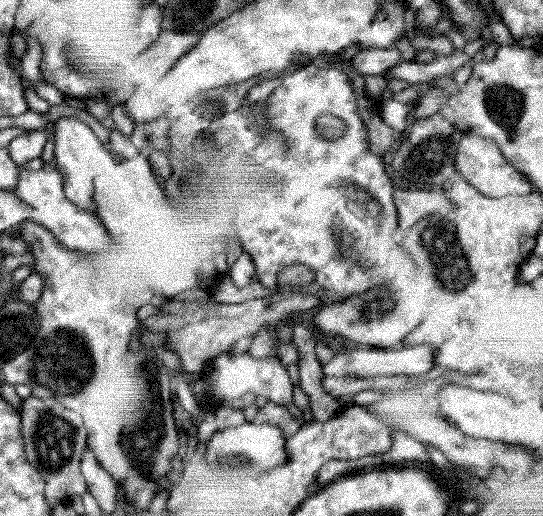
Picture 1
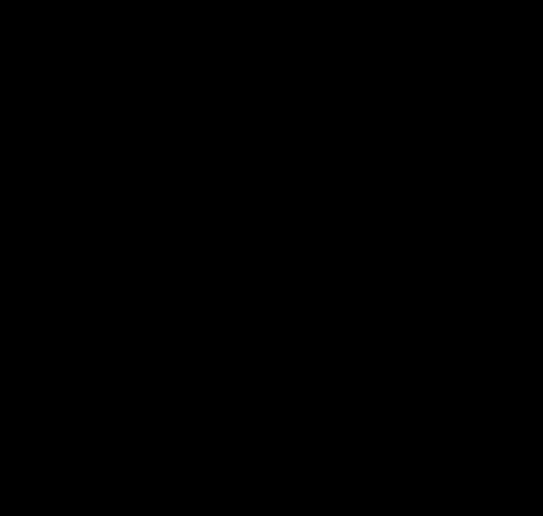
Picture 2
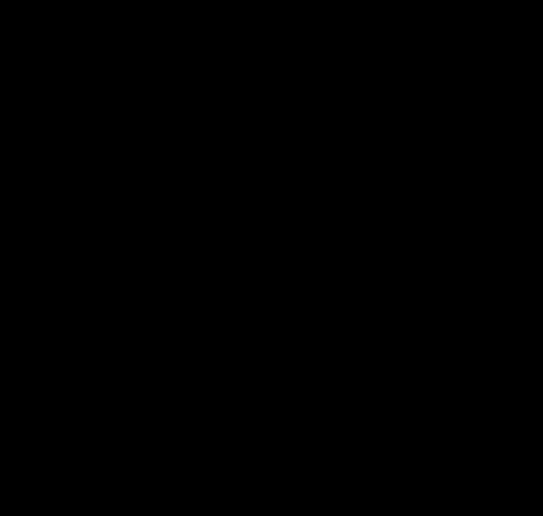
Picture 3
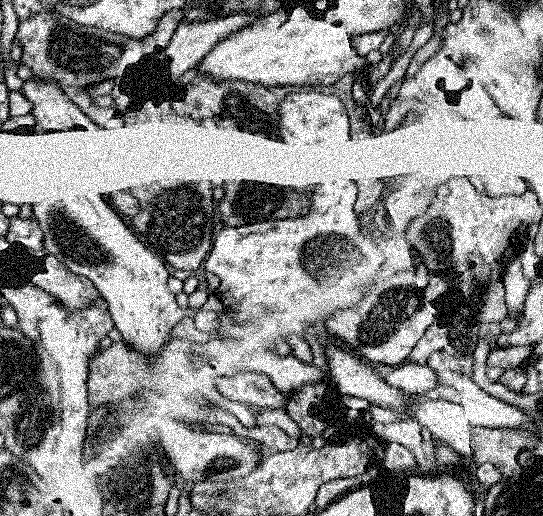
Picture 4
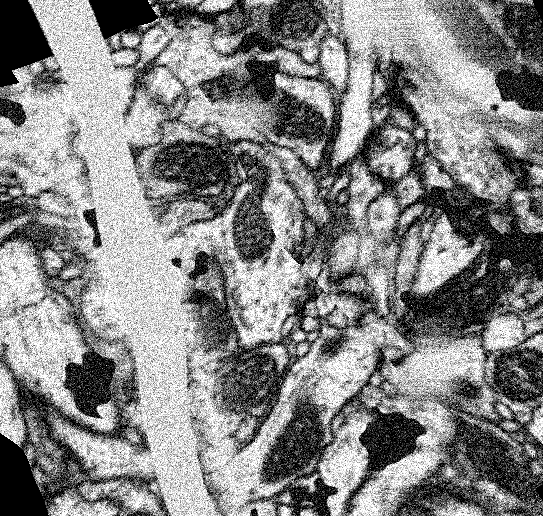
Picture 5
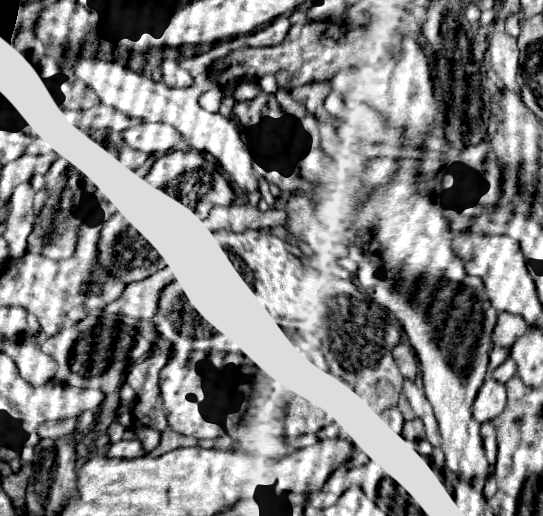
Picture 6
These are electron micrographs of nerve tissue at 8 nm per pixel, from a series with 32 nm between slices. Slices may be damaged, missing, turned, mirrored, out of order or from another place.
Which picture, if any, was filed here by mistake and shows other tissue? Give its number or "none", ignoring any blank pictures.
none

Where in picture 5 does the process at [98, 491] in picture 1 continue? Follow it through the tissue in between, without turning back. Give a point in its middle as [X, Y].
[505, 330]

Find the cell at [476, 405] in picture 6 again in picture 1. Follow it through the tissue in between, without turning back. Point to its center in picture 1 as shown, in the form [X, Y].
[28, 147]

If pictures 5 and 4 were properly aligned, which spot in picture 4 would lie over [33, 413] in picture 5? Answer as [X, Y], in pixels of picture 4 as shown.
[265, 6]

